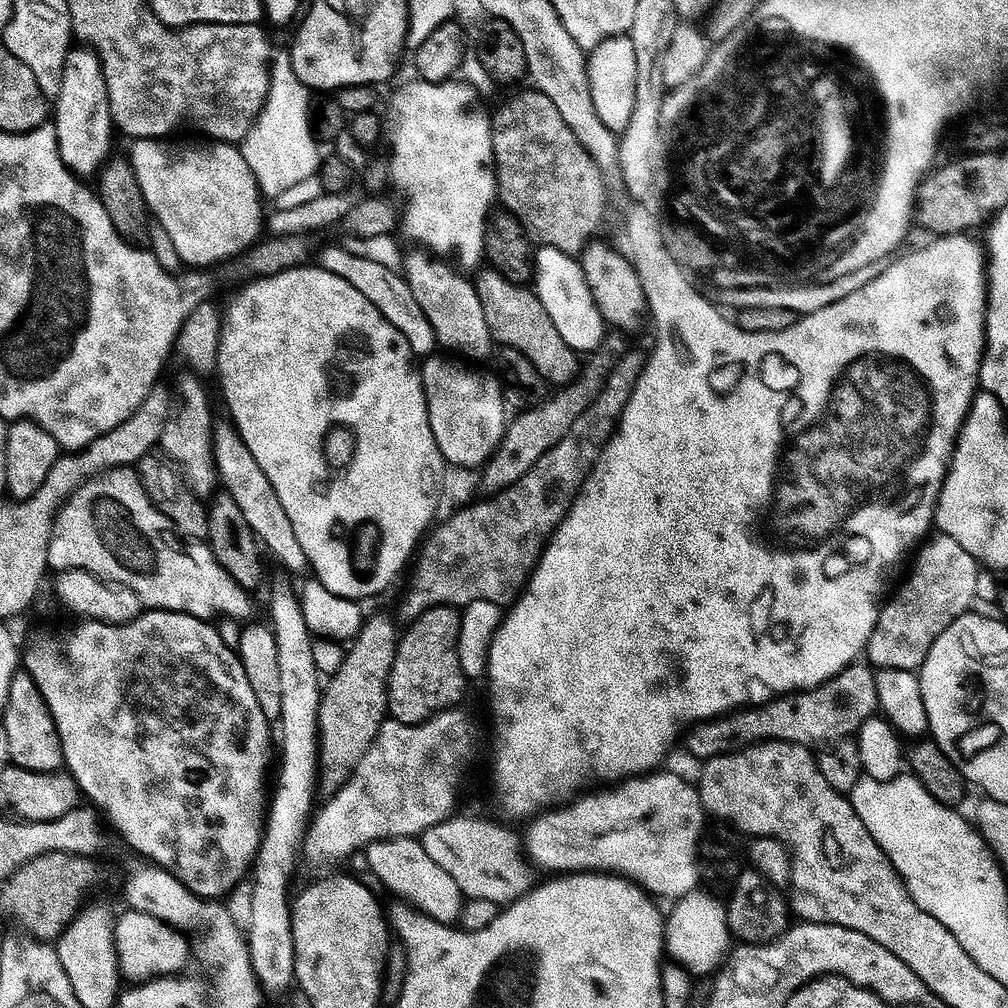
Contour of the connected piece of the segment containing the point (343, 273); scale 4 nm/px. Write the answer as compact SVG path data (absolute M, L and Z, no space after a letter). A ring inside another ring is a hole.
M339 243L322 249L318 264L330 274L338 274L338 278L346 278L346 282L350 282L350 286L354 286L354 290L358 290L362 298L369 300L370 306L375 306L378 314L382 314L382 318L386 318L386 322L390 322L390 326L394 326L394 330L398 330L398 334L406 338L413 357L423 358L437 351L434 330L426 314L422 314L422 306L418 306L418 298L414 298L410 286L397 269L382 266L382 262L373 262L370 258L362 258L358 254L350 254L350 250L346 250Z

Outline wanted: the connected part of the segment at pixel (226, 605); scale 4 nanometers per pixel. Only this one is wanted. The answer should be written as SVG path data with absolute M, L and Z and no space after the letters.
M135 467L109 468L76 487L56 513L48 539L48 568L56 572L65 572L68 568L84 568L99 580L134 590L145 609L185 612L207 621L213 618L247 621L247 616L252 612L252 600L248 597L251 595L245 588L238 586L234 578L222 570L222 566L218 566L214 554L207 546L197 547L200 549L191 556L184 549L183 543L185 541L175 526L153 506L146 490L142 490L142 482L136 477Z

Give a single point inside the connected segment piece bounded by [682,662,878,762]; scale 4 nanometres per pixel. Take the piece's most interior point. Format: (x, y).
(834, 710)

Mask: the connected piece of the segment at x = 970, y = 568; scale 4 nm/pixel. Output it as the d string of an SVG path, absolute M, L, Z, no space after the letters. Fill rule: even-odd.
M936 534L925 539L915 553L916 561L904 585L883 601L880 617L868 639L866 660L877 669L893 668L916 672L922 666L934 638L973 607L974 578L978 562L954 538Z

